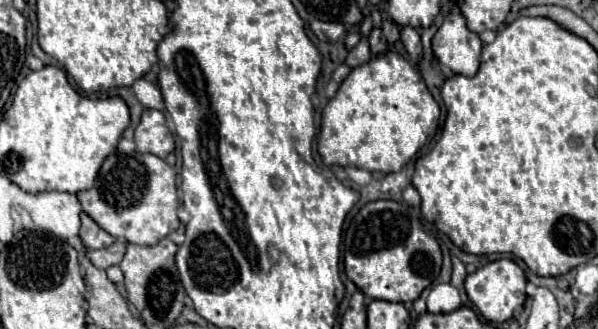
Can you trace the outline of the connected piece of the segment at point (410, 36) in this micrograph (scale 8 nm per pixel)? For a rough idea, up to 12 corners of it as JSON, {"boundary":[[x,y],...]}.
{"boundary":[[402,28],[402,44],[410,58],[422,58],[420,34],[414,28]]}

